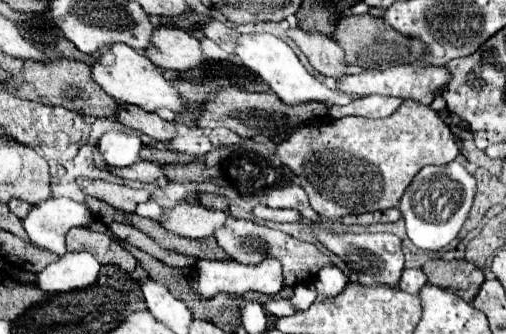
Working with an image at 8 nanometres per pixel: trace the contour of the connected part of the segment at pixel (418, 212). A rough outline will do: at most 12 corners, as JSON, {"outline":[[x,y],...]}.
{"outline":[[459,160],[421,168],[399,202],[421,250],[451,244],[475,178]]}

